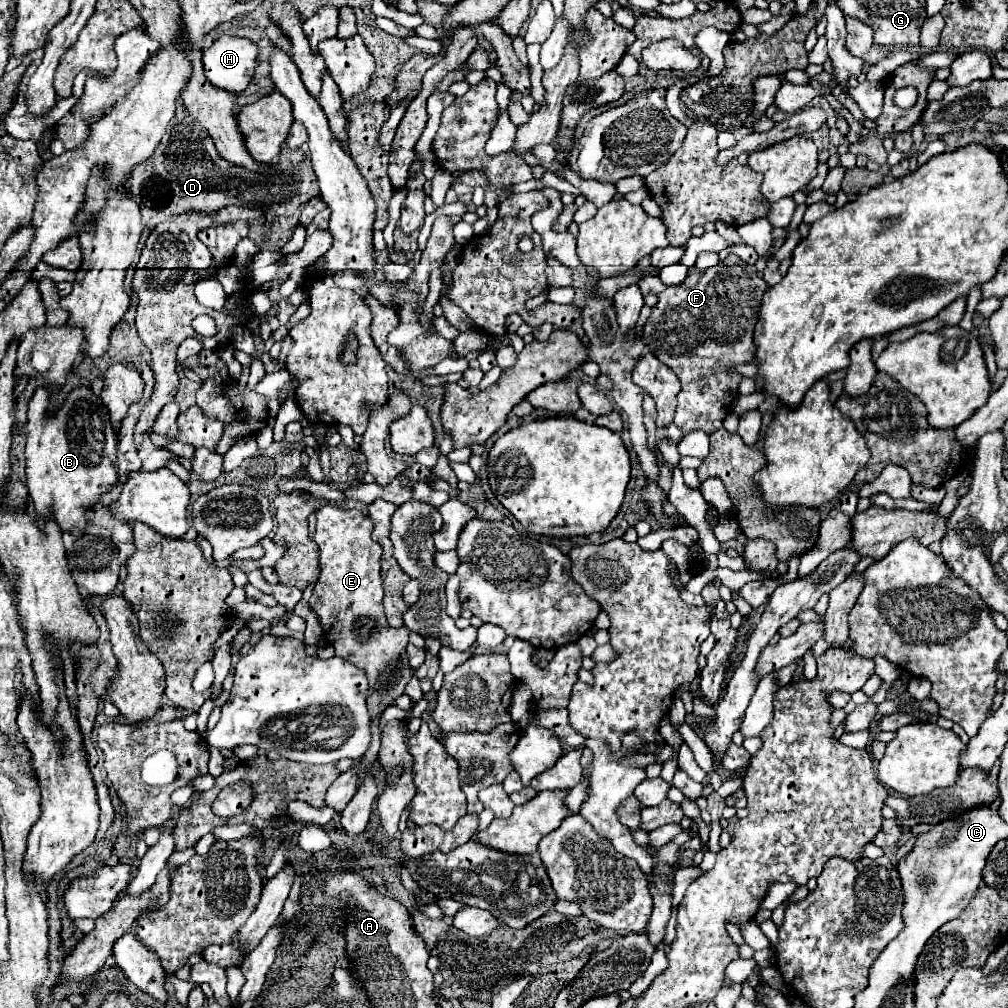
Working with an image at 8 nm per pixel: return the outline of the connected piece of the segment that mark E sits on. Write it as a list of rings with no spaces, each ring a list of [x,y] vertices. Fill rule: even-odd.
[[[325,506],[325,510],[316,512],[316,530],[313,540],[317,542],[321,550],[321,576],[317,584],[313,586],[313,594],[309,598],[311,608],[319,614],[325,642],[335,648],[335,654],[353,662],[355,666],[361,666],[369,674],[371,684],[371,698],[369,698],[369,710],[371,718],[377,718],[389,704],[395,702],[397,696],[403,694],[405,684],[411,680],[411,670],[405,660],[405,646],[409,642],[409,630],[407,628],[391,628],[383,612],[383,578],[381,578],[381,546],[371,538],[373,522],[367,516],[367,512],[361,510],[337,510],[335,506]]]

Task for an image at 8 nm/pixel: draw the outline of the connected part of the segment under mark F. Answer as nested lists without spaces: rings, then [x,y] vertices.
[[[731,254],[707,270],[691,266],[689,276],[681,284],[669,286],[659,294],[659,302],[653,306],[643,334],[645,342],[649,342],[649,350],[657,354],[681,382],[673,422],[683,434],[693,430],[713,434],[723,428],[723,420],[733,410],[741,382],[741,376],[731,372],[731,366],[753,362],[753,328],[765,290],[767,282],[757,274],[755,266]]]

